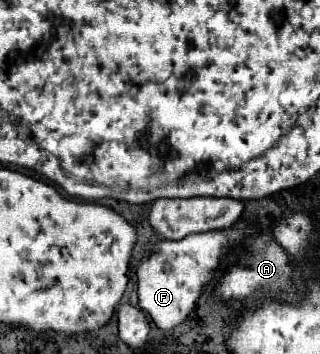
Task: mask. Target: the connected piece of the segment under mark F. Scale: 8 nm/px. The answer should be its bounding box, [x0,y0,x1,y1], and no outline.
[138,222,254,330]

